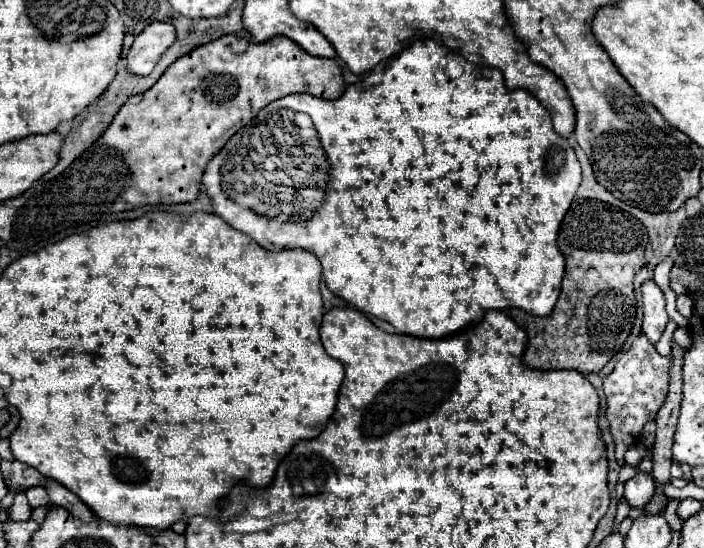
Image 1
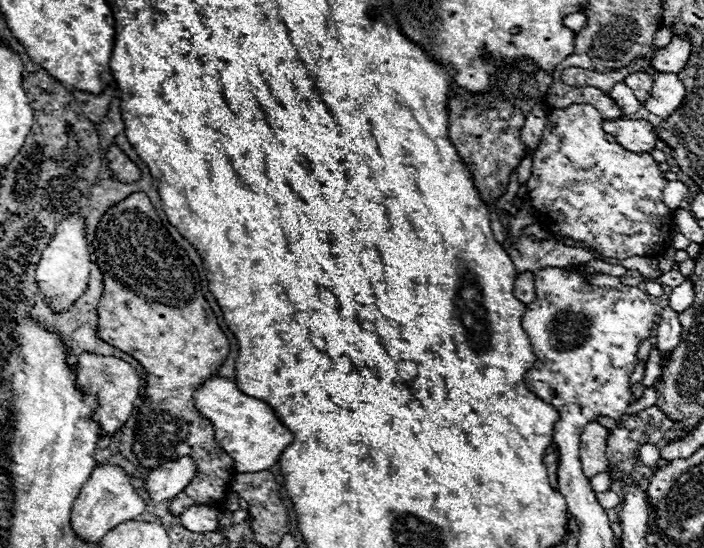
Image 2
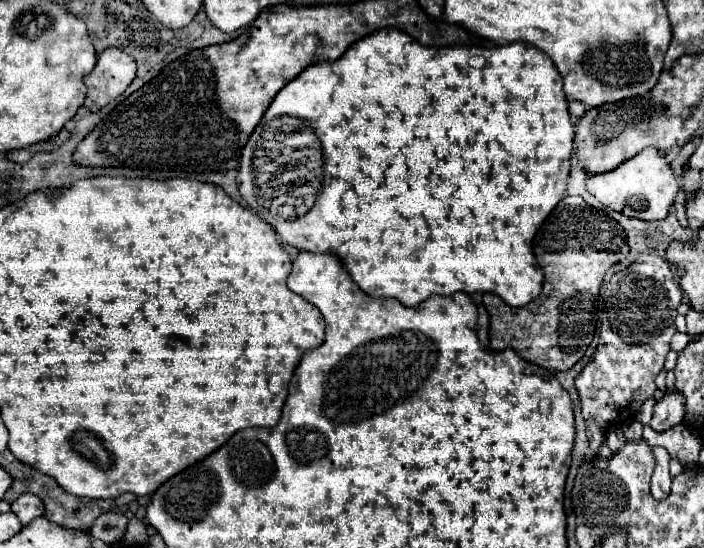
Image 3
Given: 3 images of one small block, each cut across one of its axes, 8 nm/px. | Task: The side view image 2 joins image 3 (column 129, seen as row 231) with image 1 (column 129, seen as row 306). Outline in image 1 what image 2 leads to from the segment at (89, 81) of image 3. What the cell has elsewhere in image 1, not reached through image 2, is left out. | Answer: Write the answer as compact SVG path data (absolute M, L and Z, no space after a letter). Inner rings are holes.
M152 22L148 24L140 36L136 36L130 54L128 54L128 70L138 76L148 76L160 56L176 42L176 28L168 22Z

